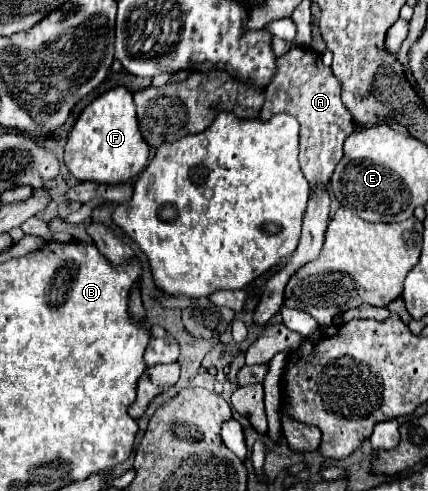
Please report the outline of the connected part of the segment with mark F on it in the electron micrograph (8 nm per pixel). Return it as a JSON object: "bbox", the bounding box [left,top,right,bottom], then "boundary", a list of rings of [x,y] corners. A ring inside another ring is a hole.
{"bbox":[65,86,149,184],"boundary":[[[125,86],[111,88],[95,102],[91,102],[75,122],[73,130],[67,136],[65,146],[65,164],[69,172],[85,182],[99,182],[99,184],[121,184],[137,178],[141,170],[147,166],[149,160],[149,144],[143,140],[137,116],[133,94]]]}

